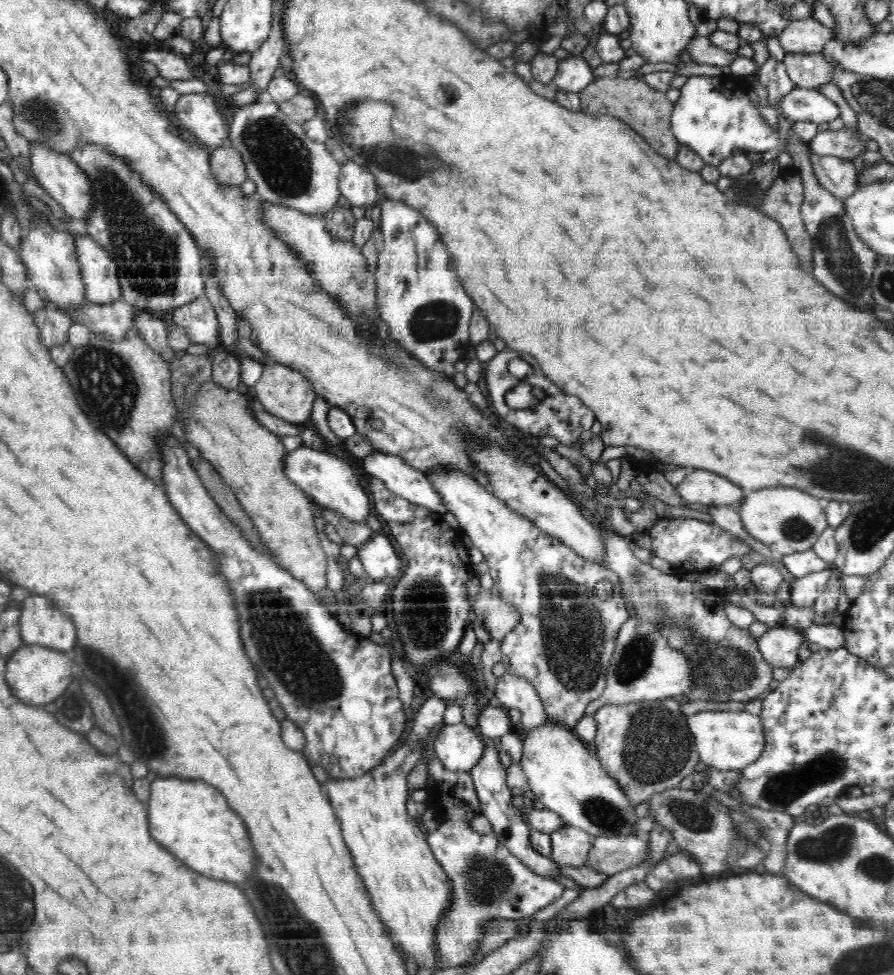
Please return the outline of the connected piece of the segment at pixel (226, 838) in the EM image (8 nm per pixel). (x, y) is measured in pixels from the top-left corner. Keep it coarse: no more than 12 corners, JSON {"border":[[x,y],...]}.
{"border":[[158,777],[152,838],[239,887],[256,870],[244,821],[202,781]]}

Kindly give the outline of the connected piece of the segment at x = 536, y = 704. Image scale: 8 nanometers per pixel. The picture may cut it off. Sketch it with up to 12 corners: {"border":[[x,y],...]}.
{"border":[[505,672],[495,695],[520,711],[528,732],[547,722],[542,701],[526,679]]}

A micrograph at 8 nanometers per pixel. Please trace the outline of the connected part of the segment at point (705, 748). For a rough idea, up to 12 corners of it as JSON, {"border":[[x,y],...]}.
{"border":[[750,712],[688,716],[700,760],[744,770],[764,752]]}

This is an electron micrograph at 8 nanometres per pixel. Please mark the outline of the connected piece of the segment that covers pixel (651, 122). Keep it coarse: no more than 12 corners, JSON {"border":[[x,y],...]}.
{"border":[[631,75],[595,78],[587,114],[628,123],[652,150],[677,158],[674,103]]}

